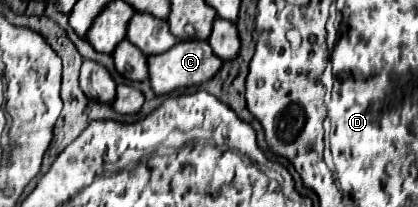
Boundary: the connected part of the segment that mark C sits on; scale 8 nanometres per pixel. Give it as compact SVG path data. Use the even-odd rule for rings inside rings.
M188 40L188 42L176 42L166 54L154 54L154 58L148 58L148 76L150 76L150 88L154 94L162 96L178 88L186 86L198 86L206 80L210 80L218 68L222 66L222 60L212 52L208 42L202 40Z

